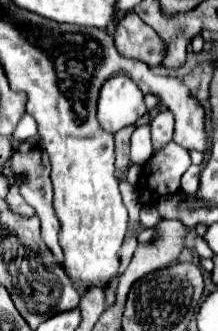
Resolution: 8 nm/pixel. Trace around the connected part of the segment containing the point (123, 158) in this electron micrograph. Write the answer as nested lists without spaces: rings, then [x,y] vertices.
[[[128,126],[126,130],[120,130],[114,134],[116,142],[116,168],[128,168],[130,166],[130,134],[136,130],[136,126]]]

